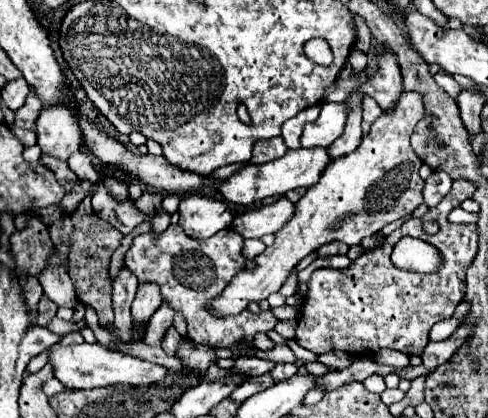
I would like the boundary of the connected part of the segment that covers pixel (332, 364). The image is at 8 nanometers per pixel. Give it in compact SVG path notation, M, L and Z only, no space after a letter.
M327 352L327 354L321 354L319 358L317 358L319 362L323 362L323 364L327 364L329 368L345 368L345 366L349 366L351 362L353 362L353 356L351 354L347 354L347 352Z

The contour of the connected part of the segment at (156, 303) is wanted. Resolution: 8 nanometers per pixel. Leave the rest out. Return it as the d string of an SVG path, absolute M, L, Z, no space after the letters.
M139 286L133 306L131 306L131 316L133 316L135 328L143 330L149 324L151 316L161 306L161 302L163 302L163 298L161 298L157 286Z

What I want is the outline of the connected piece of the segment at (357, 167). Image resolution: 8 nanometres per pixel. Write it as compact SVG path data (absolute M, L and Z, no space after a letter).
M401 94L399 106L395 106L393 114L381 114L355 152L335 158L331 166L327 166L327 174L323 174L323 178L297 202L295 218L279 230L275 244L267 246L265 252L255 258L255 272L239 272L239 276L229 282L227 290L223 290L223 294L211 304L211 310L223 316L239 314L247 308L247 302L259 302L277 292L297 262L319 246L335 240L349 246L361 244L363 238L375 236L383 230L383 226L397 222L399 218L409 218L413 210L423 204L425 180L419 176L423 160L413 154L409 142L413 128L421 118L421 94Z

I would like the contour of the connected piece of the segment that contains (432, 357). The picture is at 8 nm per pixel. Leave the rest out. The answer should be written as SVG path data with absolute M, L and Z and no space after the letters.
M459 326L457 332L455 332L451 338L447 338L447 340L443 340L443 342L429 342L429 346L425 348L425 352L421 354L423 364L425 364L427 368L431 368L431 370L437 368L437 366L441 366L441 364L451 356L451 352L453 352L455 348L459 348L461 340L465 340L469 334L471 334L471 328L469 328L469 326L467 326L467 328Z

